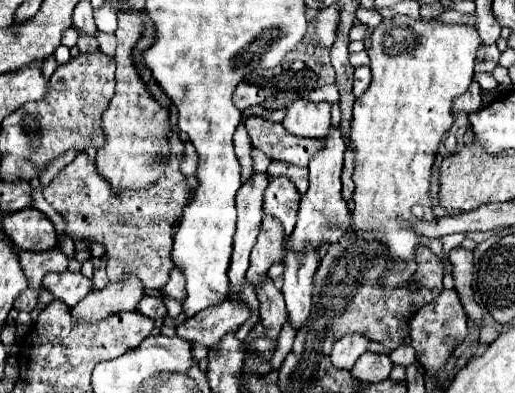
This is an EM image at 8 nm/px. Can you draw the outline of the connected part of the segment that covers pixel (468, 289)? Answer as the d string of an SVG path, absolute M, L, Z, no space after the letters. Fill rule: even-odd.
M455 247L449 251L449 263L453 265L453 277L455 277L455 289L461 297L461 303L465 305L467 317L473 319L477 325L482 323L484 310L475 303L473 290L473 251Z

